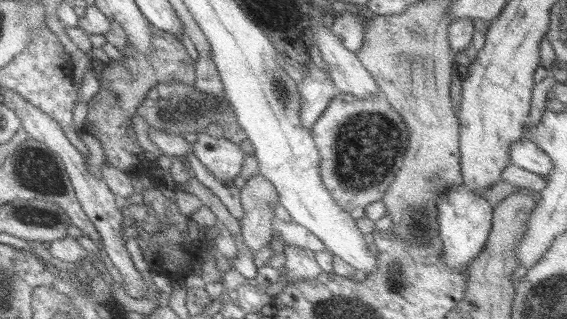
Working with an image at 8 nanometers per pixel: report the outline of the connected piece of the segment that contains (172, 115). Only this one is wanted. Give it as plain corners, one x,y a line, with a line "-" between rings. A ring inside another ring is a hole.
192,86
192,93
188,97
178,97
172,92
170,99
158,98
154,106
140,105
137,115
140,115
149,127
154,130
162,130
168,133
184,135
184,133
196,133
198,130
205,130
210,123
220,124
224,134
224,140
236,144
246,139
246,133
238,125
238,119
232,107
228,105
226,97
215,99
214,95
206,95

